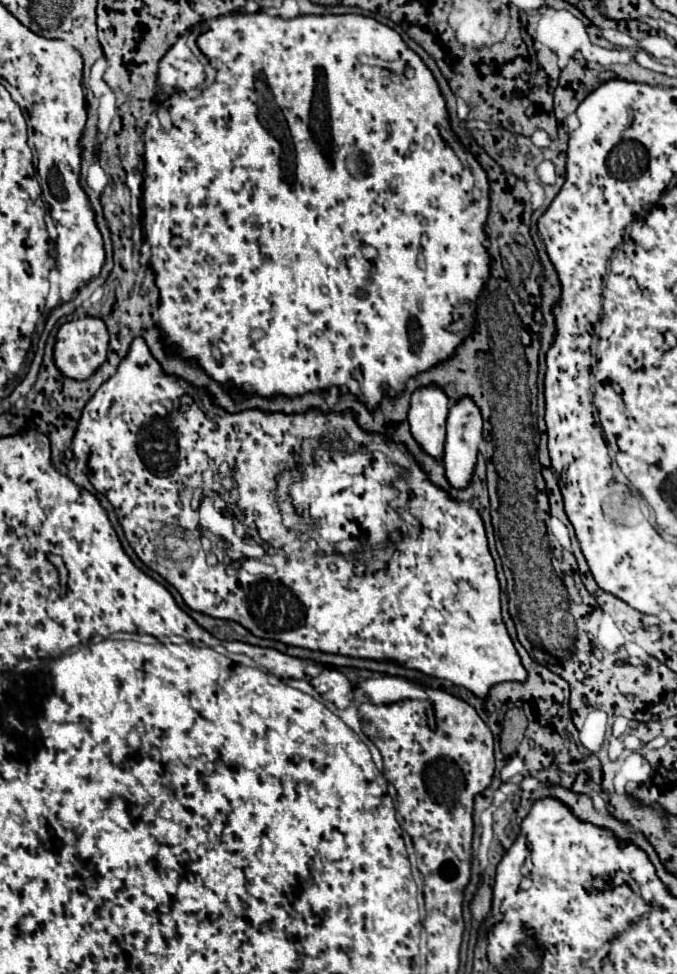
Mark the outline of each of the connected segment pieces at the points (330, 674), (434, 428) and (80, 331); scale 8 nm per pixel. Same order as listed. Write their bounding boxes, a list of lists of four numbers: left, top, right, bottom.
[[309,668,353,708],[409,386,449,462],[53,316,109,380]]

